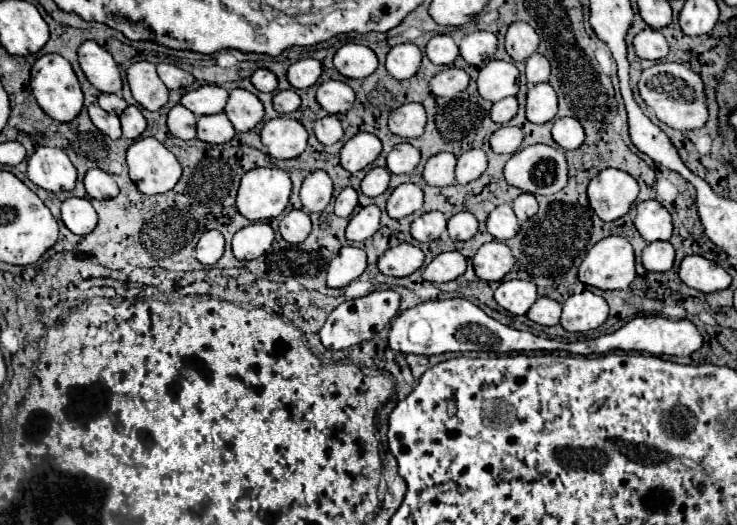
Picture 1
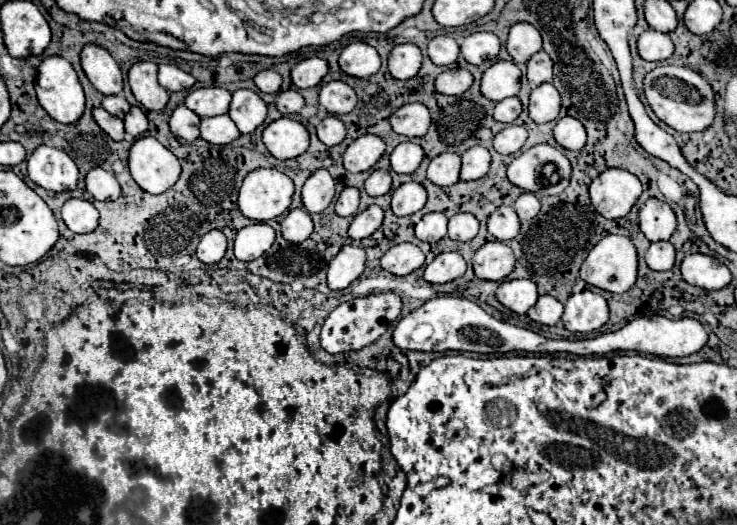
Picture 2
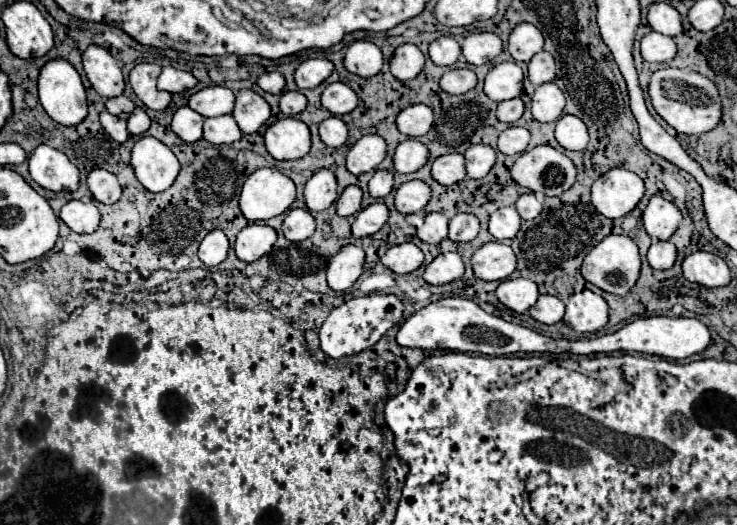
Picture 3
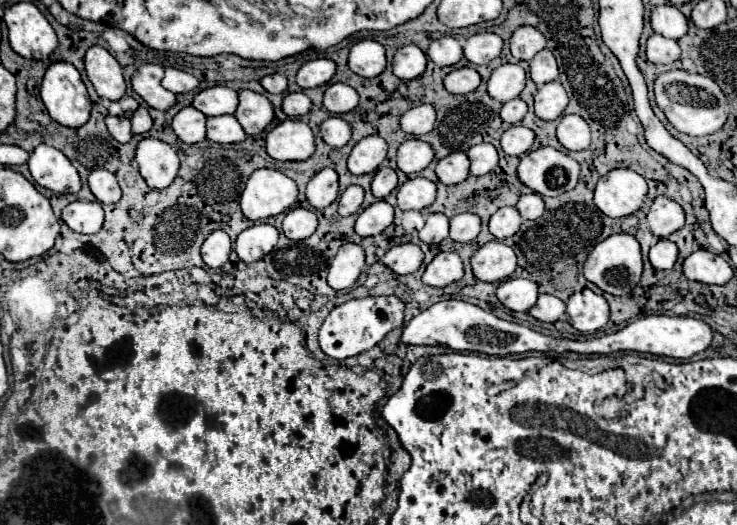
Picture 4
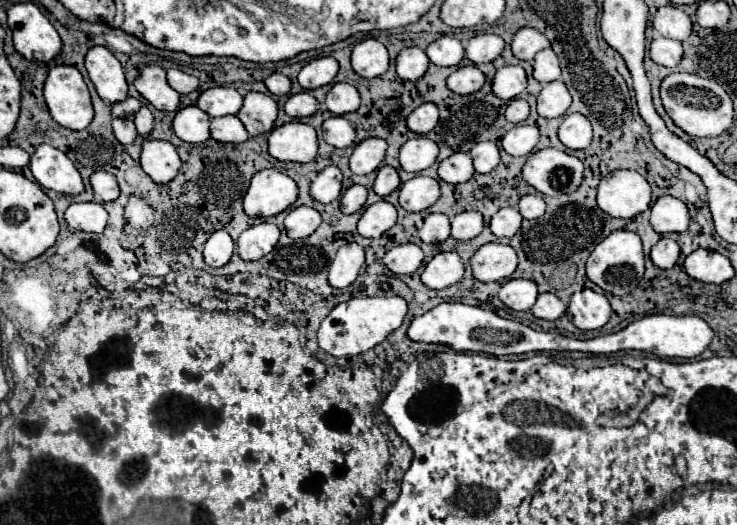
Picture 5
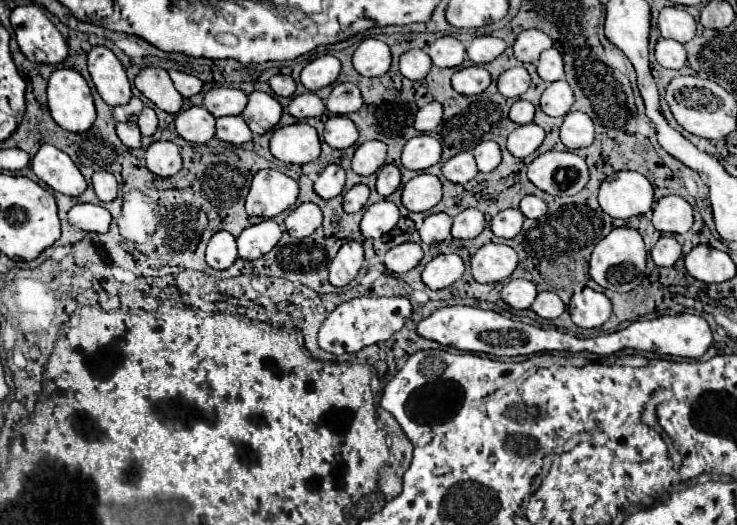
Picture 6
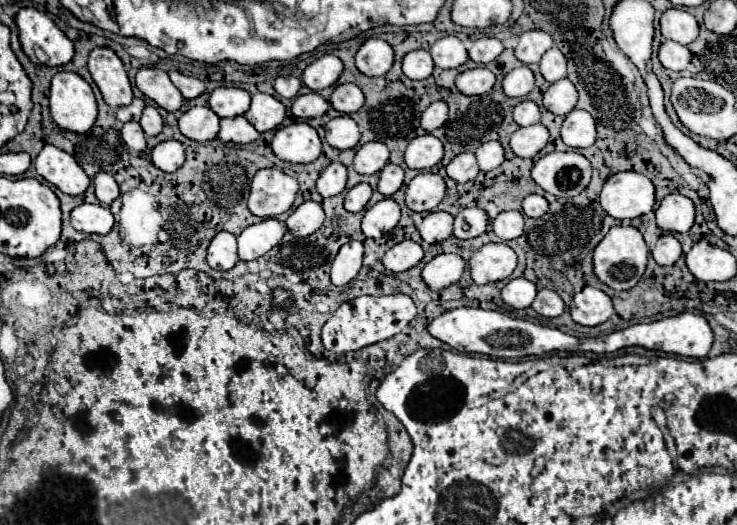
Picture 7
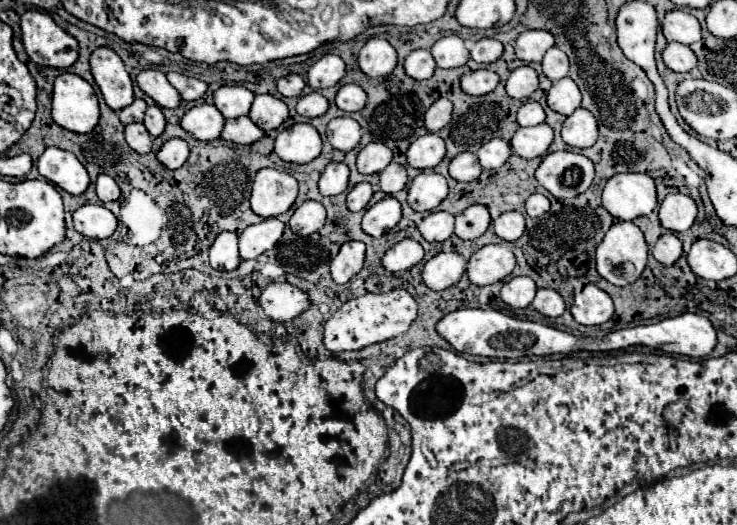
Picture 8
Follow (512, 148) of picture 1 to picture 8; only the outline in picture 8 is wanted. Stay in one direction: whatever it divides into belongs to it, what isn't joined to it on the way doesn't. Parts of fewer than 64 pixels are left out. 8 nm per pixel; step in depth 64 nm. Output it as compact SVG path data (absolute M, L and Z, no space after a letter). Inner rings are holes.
M538 124L532 128L518 128L516 134L512 136L510 144L514 148L514 154L522 158L538 158L544 156L554 140L554 132L548 124Z

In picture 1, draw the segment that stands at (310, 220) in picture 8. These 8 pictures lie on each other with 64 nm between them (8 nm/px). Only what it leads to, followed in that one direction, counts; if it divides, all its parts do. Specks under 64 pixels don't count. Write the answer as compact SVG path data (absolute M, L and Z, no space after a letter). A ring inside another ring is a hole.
M290 210L280 222L282 238L290 244L300 244L300 240L306 240L310 230L312 230L312 222L304 210Z

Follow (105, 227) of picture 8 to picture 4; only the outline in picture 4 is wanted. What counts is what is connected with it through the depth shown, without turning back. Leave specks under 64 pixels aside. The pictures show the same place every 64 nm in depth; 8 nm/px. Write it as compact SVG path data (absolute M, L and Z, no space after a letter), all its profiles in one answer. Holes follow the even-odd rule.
M72 202L62 210L62 220L82 234L94 234L104 224L104 210L98 202Z

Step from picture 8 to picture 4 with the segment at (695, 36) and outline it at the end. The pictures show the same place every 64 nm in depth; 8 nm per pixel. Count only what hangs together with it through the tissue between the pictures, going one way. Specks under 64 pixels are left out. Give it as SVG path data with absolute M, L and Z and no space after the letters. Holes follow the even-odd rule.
M670 4L654 8L650 20L656 34L662 34L672 40L680 40L688 32L688 18L676 6Z

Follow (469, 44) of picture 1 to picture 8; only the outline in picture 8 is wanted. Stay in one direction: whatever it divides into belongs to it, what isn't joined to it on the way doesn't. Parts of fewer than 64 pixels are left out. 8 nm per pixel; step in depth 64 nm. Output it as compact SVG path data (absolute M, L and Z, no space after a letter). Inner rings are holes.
M482 38L482 40L478 40L478 42L472 46L472 50L470 50L472 60L478 62L478 64L496 62L496 60L502 56L502 52L504 52L502 42L494 40L494 38Z

